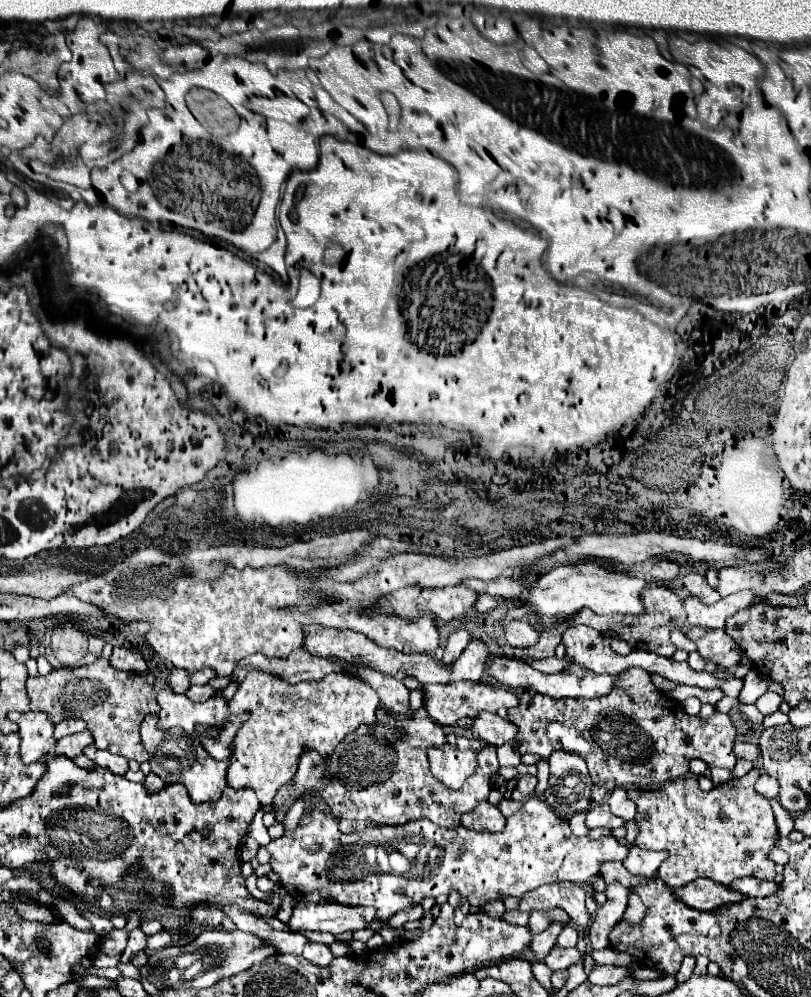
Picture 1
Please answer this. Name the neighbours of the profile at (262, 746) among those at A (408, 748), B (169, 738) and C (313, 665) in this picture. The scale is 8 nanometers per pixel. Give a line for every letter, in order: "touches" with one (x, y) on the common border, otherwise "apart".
A: touches (329, 755)
B: touches (226, 771)
C: touches (287, 680)

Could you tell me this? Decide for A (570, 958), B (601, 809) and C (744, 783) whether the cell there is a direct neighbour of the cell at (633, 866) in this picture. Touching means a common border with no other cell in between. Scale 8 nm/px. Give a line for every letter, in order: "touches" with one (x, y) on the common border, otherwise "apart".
A: apart
B: apart
C: touches (655, 850)

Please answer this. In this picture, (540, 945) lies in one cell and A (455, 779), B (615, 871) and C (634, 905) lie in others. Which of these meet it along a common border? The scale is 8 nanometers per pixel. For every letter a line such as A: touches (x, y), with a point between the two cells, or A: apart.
A: apart
B: apart
C: apart

